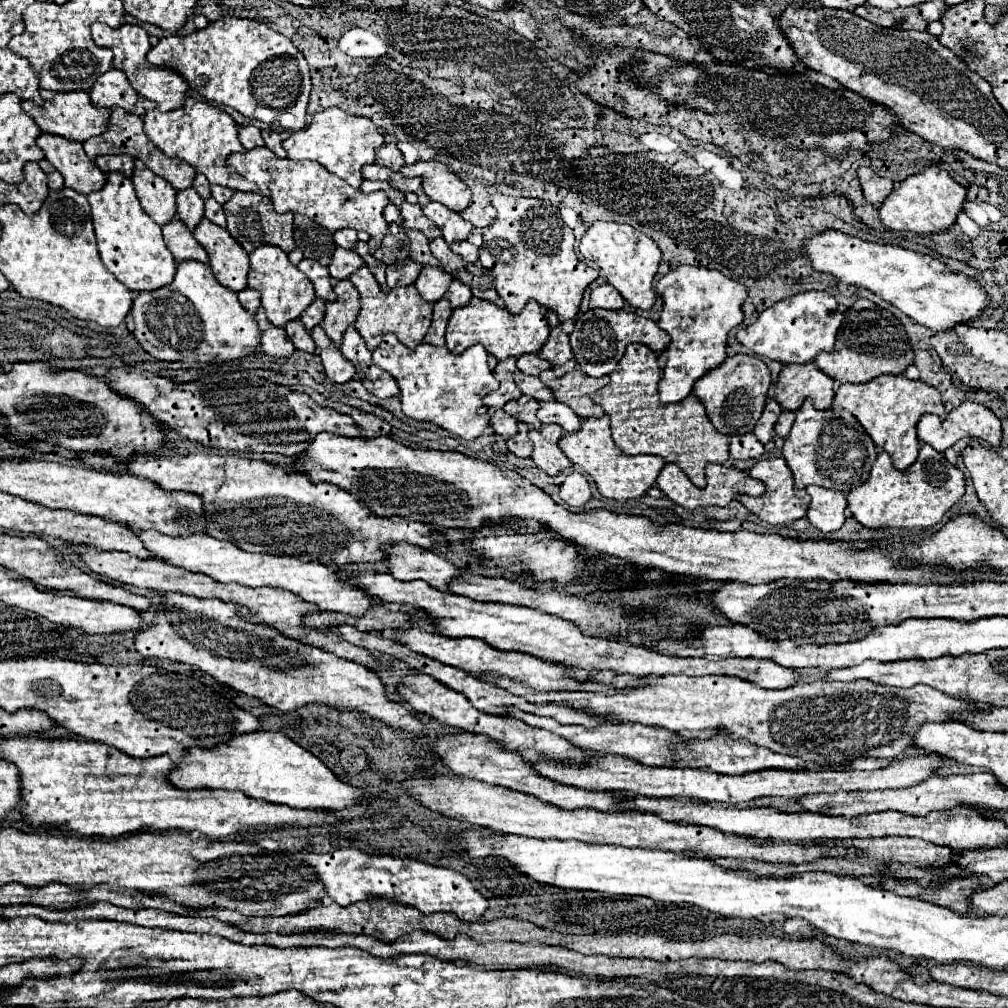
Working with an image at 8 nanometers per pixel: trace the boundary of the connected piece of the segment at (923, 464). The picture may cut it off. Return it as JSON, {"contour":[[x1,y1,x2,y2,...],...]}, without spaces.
{"contour":[[922,444,916,462,904,472,896,470,888,452,880,452,868,480,848,492,848,506,852,516,870,528,908,528,924,530,942,520,946,510,964,494,964,474,946,462,942,452]]}

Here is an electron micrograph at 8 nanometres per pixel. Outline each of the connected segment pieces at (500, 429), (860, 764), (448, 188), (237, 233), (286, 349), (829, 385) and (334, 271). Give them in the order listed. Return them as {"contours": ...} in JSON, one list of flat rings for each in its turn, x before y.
{"contours":[[[488,408,490,410,490,426,504,438,510,438,518,432,516,418,508,416,502,408]],[[856,758,852,760,852,768,858,770,874,770,874,768,884,768,888,766,892,760,880,760,880,758]],[[416,162,400,170,404,176,420,176,422,188,430,200,442,202,454,212,462,212,470,204,470,188,440,162]],[[234,192,228,204,224,204,224,214,226,214,226,230,240,242,240,246,246,252,252,252,254,248,262,244,274,244,282,248,284,252,294,250,294,238,292,238,292,220,294,214,278,214,274,212,274,206,270,198,264,198,260,194,250,194,250,192]],[[262,308,256,310,254,318,256,318,260,334,262,334,262,340,260,340,262,350,266,354,270,354,270,356,276,356,276,358,288,358,294,352,294,344,292,344,292,340,288,340,288,334,284,332,284,328,274,326,266,318,266,314,264,314]],[[814,362,812,364,788,364,782,368,778,382,776,382,776,400,784,410,798,410,806,398,812,398,812,404,818,410,830,408,834,398,834,384,830,376,826,376]],[[336,248,328,270,330,270,330,276,332,276,332,278,344,280,344,278,348,278,356,268,360,268,362,264,364,264,364,260,362,260,354,250]]]}

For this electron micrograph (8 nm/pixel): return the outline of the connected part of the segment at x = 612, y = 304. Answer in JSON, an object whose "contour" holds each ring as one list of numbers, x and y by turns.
{"contour":[[602,284,592,290,590,294,590,304,594,308,608,308,608,310,618,310,624,306,624,298,618,294,616,288,610,284]]}

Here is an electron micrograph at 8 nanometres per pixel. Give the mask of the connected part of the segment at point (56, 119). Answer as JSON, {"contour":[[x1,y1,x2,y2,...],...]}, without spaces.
{"contour":[[40,90,40,96,44,100,42,106,36,106,34,102,24,102,22,100,22,108,32,116,32,120,40,126,42,132,50,132,50,134,64,136,68,140,84,142,84,140,88,140,92,136,98,136,106,130,110,110,96,108,90,102,88,92,48,92,48,90]]}

